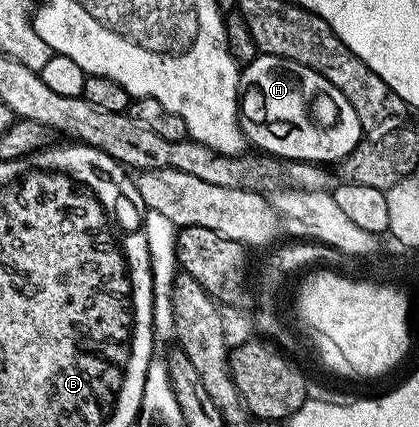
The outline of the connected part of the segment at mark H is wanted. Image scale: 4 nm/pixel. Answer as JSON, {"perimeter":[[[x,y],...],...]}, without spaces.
{"perimeter":[[[263,53],[240,70],[239,89],[241,129],[245,132],[246,142],[252,148],[254,145],[257,148],[254,150],[262,154],[286,161],[336,163],[344,159],[363,139],[359,115],[355,115],[355,107],[347,103],[347,95],[343,95],[339,87],[327,83],[327,79],[323,79],[323,75],[311,67]]]}

